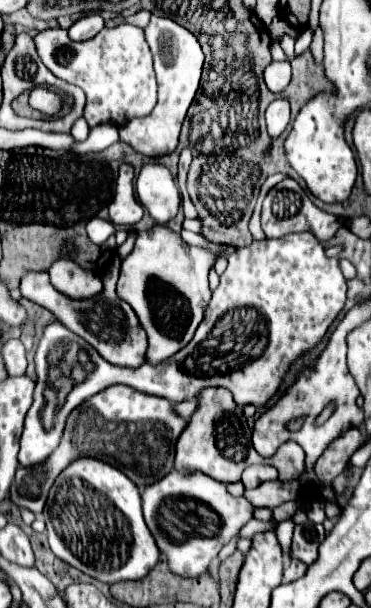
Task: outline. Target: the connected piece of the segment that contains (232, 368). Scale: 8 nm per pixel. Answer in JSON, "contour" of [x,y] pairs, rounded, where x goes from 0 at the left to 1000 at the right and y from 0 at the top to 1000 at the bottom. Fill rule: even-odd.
{"contour":[[[787,383],[755,393],[679,396],[668,406],[631,410],[615,419],[615,442],[593,452],[593,469],[571,482],[571,495],[555,508],[550,528],[539,531],[523,558],[496,574],[485,574],[474,584],[426,597],[420,604],[404,597],[388,597],[372,607],[313,604],[280,594],[221,554],[199,551],[167,531],[146,528],[124,535],[119,551],[92,584],[102,623],[97,623],[97,640],[92,640],[92,663],[70,683],[65,712],[54,719],[49,758],[65,768],[124,758],[135,745],[146,742],[146,735],[156,735],[162,715],[173,709],[173,692],[189,683],[189,676],[210,669],[216,663],[226,663],[237,653],[313,630],[334,630],[383,646],[442,653],[464,663],[523,656],[555,637],[604,637],[631,650],[631,660],[647,669],[658,669],[663,663],[712,666],[749,643],[760,617],[782,607],[787,594],[809,581],[841,574],[873,554],[873,548],[884,544],[906,518],[922,512],[927,495],[933,495],[933,459],[911,439],[911,429],[884,426],[873,419],[873,406],[846,387]],[[156,643],[183,643],[167,666],[156,666]]]}

